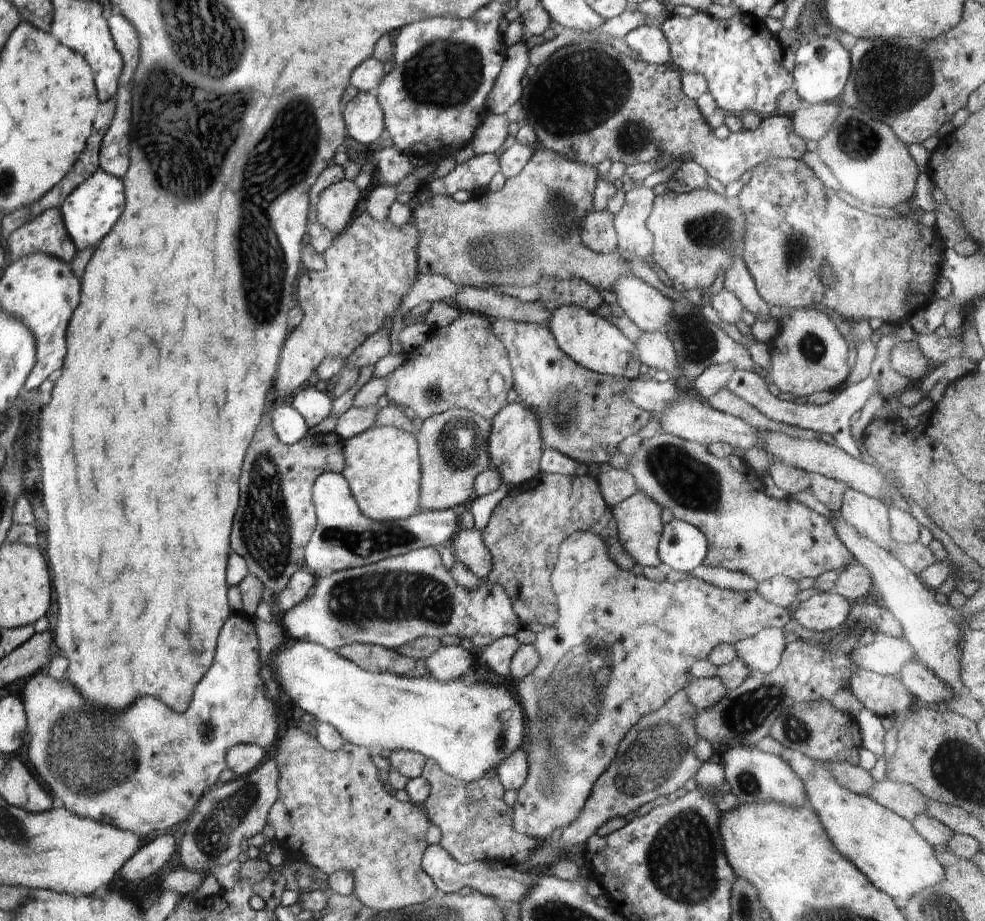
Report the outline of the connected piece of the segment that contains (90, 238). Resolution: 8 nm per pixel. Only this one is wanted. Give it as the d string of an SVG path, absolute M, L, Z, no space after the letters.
M99 170L77 186L61 204L59 211L65 223L66 232L78 250L96 248L97 244L106 236L122 214L125 204L125 188L123 179L113 177L110 173Z

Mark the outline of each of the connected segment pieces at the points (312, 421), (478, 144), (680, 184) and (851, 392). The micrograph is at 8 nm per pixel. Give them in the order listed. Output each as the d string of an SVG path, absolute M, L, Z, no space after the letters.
M305 385L294 393L289 401L294 410L304 418L309 429L326 420L333 407L333 399L328 388L322 386Z
M488 114L478 125L471 138L476 155L494 153L508 138L509 121L507 115Z
M686 160L668 177L668 190L677 193L687 193L693 190L709 188L708 171L696 160Z
M740 369L734 370L725 386L730 392L733 392L736 396L747 400L752 406L755 406L766 418L778 421L784 425L792 425L800 427L801 429L808 429L814 431L816 434L825 432L826 434L840 434L840 432L848 432L850 434L850 427L853 422L850 421L852 415L858 412L867 402L870 396L881 392L880 381L868 375L864 380L859 383L845 386L836 392L834 398L825 405L816 405L807 403L805 401L799 401L798 399L780 399L774 396L768 389L769 380L763 378L762 374L758 374L755 371L743 371Z

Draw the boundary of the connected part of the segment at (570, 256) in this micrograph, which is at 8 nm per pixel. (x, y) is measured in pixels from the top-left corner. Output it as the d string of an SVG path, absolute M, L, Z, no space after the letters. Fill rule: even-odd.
M536 146L530 162L522 172L505 180L499 191L489 191L474 195L465 203L459 203L450 195L432 195L424 202L412 203L412 220L420 233L417 248L417 271L419 274L445 276L459 287L498 289L499 287L528 288L542 279L565 281L579 278L597 289L612 289L620 277L632 277L631 263L622 258L616 250L597 253L581 241L585 215L593 208L595 186L602 175L597 167L588 163L568 160L565 156ZM544 248L550 252L538 252L534 260L534 250Z

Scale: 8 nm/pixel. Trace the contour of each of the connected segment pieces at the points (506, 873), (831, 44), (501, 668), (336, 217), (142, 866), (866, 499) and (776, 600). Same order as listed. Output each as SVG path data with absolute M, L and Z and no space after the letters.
M439 844L427 845L421 860L422 870L434 881L438 892L457 893L461 888L470 887L483 895L497 899L498 902L520 904L527 890L533 885L535 877L526 871L515 869L512 864L501 864L497 867L489 865L487 862L476 861L458 864L458 861Z
M834 35L830 37L815 36L805 46L798 48L795 55L795 67L792 72L795 91L809 105L838 102L846 81L850 76L851 56Z
M514 635L495 640L488 647L476 651L481 664L487 664L496 674L507 676L510 670L511 656L522 645Z
M346 178L331 184L319 194L314 220L339 235L352 222L352 212L360 202L361 192L354 181Z
M168 831L157 834L143 842L140 850L121 868L121 875L129 881L129 886L131 882L145 883L148 877L156 874L175 853L177 853L176 840L172 833Z
M848 487L839 511L863 537L893 554L896 542L890 536L889 510L880 499Z
M776 575L757 583L756 590L766 602L784 608L790 607L797 600L800 591L798 583L784 575Z

